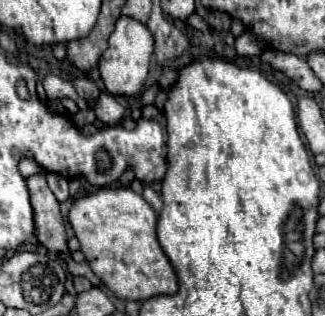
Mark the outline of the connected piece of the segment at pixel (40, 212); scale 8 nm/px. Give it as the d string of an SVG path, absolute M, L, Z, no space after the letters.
M39 169L37 175L27 177L27 187L31 195L31 205L35 211L35 227L39 243L47 247L49 253L69 253L67 249L67 237L65 237L65 225L59 211L59 201L47 187L45 179L47 171Z

